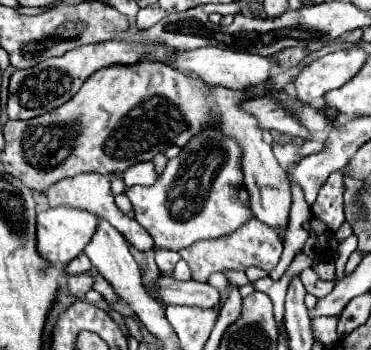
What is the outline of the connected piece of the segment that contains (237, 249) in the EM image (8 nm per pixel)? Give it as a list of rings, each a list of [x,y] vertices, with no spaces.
[[[252,215],[252,219],[242,223],[236,231],[210,241],[196,241],[188,249],[182,249],[180,255],[184,261],[188,261],[192,269],[192,279],[196,281],[206,281],[214,271],[224,271],[224,269],[244,271],[250,265],[262,267],[264,271],[272,271],[278,265],[282,255],[282,237],[278,235],[276,229],[272,229],[270,225],[262,223],[256,215]]]

